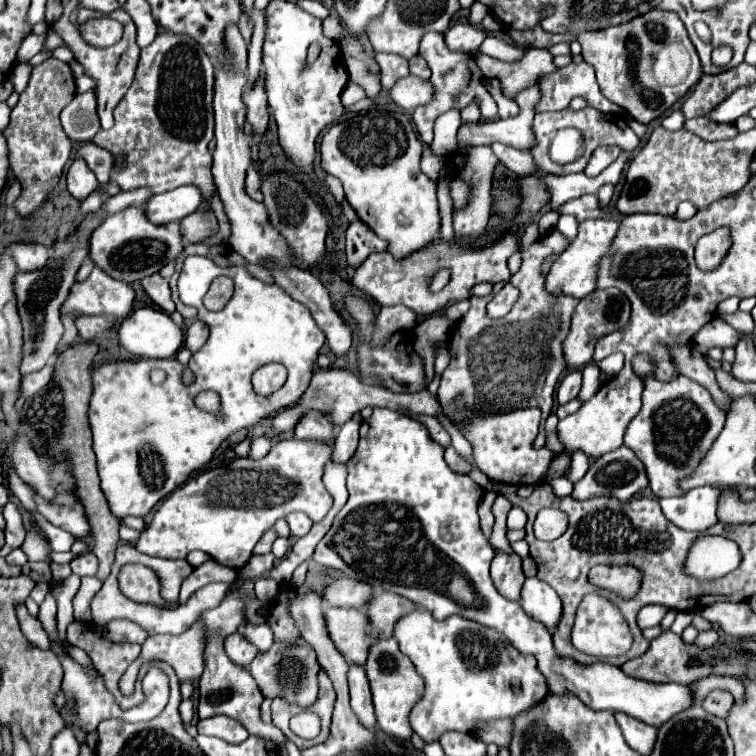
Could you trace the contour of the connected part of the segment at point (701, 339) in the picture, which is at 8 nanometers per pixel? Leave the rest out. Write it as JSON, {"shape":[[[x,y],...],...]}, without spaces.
{"shape":[[[714,318],[712,322],[708,322],[692,340],[692,344],[698,346],[698,350],[702,354],[706,354],[710,348],[720,346],[720,348],[728,348],[728,346],[736,346],[740,340],[740,332],[734,330],[728,322],[724,322],[722,318]]]}

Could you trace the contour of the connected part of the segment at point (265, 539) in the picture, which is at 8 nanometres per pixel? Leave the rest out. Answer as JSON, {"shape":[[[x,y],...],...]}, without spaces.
{"shape":[[[268,530],[268,532],[260,538],[260,542],[256,544],[254,554],[266,554],[266,552],[270,552],[270,548],[272,548],[272,542],[274,542],[274,540],[276,540],[274,530]]]}

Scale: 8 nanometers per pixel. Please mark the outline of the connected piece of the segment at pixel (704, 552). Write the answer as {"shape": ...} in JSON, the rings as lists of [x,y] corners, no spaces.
{"shape":[[[704,536],[696,540],[686,560],[686,574],[694,578],[720,578],[740,562],[740,550],[732,540],[722,536]]]}

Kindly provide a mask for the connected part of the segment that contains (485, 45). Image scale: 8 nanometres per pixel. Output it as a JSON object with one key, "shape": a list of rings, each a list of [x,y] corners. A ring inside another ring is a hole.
{"shape":[[[488,36],[488,38],[482,42],[480,52],[482,52],[482,54],[488,54],[488,56],[492,56],[492,58],[504,60],[504,62],[520,60],[520,56],[524,54],[522,48],[508,44],[506,40],[502,40],[502,38],[498,38],[498,36]]]}

